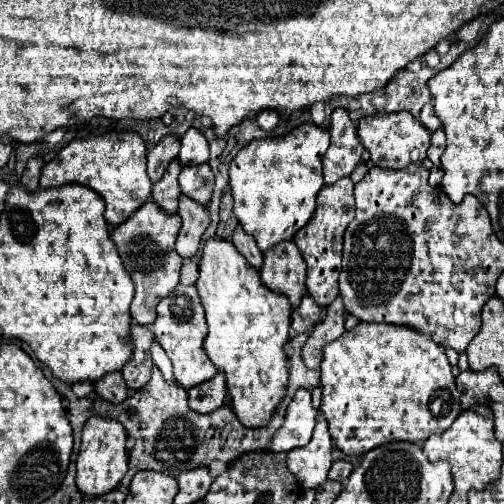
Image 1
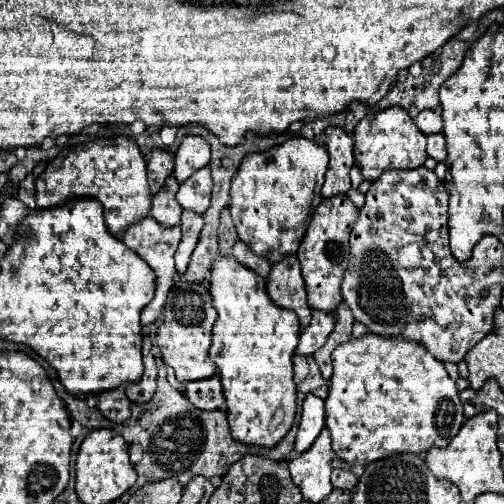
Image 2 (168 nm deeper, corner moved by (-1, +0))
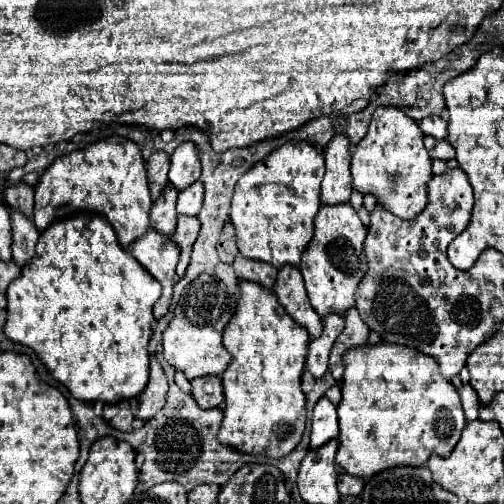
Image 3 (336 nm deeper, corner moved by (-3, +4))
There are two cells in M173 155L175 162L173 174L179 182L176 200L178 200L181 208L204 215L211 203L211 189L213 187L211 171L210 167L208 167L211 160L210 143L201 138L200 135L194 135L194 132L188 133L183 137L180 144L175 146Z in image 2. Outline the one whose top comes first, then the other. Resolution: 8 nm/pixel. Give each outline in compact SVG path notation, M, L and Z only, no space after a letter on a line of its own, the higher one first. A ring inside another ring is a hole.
M188 133L180 144L175 146L173 155L175 162L173 174L178 182L182 183L197 170L208 166L211 160L211 146L200 135Z
M205 166L194 172L184 182L179 183L176 200L181 208L204 215L211 203L212 187L210 167Z

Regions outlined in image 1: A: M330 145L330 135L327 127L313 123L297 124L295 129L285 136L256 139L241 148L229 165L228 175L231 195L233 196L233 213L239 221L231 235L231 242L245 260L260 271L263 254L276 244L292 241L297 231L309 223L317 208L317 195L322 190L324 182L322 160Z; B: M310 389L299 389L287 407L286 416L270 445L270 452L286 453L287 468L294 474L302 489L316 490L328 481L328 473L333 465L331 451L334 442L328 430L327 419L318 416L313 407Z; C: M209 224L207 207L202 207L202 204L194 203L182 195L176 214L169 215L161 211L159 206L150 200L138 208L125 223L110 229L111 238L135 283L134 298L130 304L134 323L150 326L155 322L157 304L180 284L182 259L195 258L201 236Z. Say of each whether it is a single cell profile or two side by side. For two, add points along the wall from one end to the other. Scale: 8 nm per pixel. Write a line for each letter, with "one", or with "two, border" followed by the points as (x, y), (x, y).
A: two, border (240, 224), (242, 229), (252, 237), (263, 253)
B: two, border (319, 416), (315, 421), (311, 437), (306, 444), (286, 453)
C: two, border (176, 214), (181, 219), (181, 225), (175, 239), (174, 250), (182, 258)

